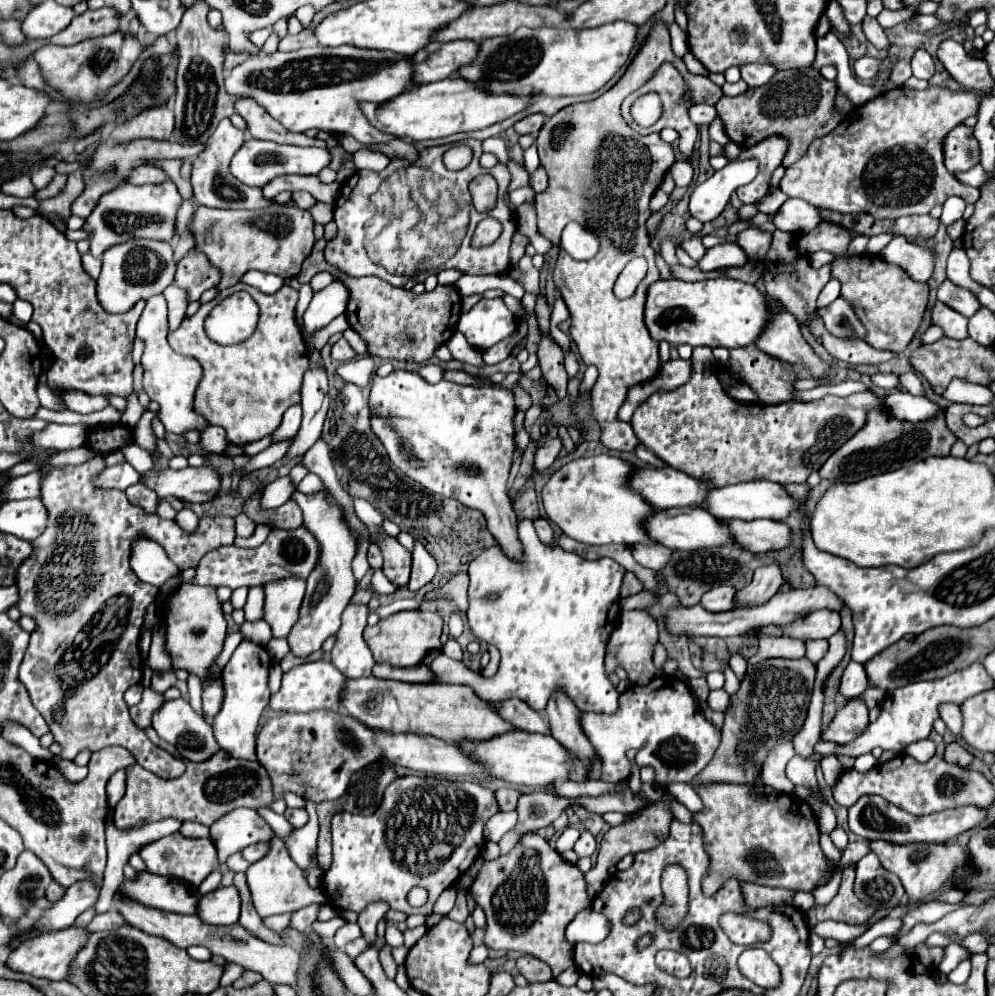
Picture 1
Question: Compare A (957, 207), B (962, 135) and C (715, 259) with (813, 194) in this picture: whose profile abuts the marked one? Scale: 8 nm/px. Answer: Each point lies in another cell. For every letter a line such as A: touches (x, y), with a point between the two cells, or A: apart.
A: touches (957, 196)
B: touches (943, 151)
C: apart

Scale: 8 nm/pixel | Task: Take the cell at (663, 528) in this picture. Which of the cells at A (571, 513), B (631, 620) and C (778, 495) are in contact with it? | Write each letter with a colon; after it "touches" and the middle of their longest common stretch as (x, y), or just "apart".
A: touches (642, 527)
B: apart
C: touches (710, 514)

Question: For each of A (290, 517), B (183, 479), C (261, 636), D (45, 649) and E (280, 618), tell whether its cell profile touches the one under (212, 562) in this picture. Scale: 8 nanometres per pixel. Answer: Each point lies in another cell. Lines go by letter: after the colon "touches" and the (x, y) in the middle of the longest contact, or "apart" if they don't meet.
A: touches (287, 528)
B: apart
C: apart
D: touches (211, 549)
E: touches (285, 577)

